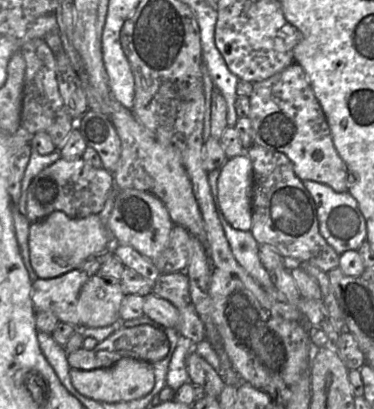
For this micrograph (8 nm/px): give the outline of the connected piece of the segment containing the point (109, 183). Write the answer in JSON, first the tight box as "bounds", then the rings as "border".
{"bounds":[26,158,114,223],"border":[[[61,158],[32,179],[27,191],[26,217],[33,223],[46,218],[54,211],[62,211],[73,219],[99,214],[114,186],[113,174],[104,168],[95,168],[83,158]]]}

